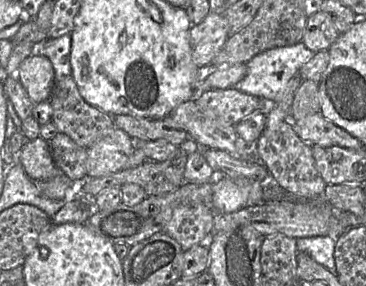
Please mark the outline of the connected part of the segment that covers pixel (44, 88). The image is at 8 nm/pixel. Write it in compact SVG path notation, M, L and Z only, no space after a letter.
M28 56L19 66L16 78L35 104L50 99L55 75L52 63L47 57Z

